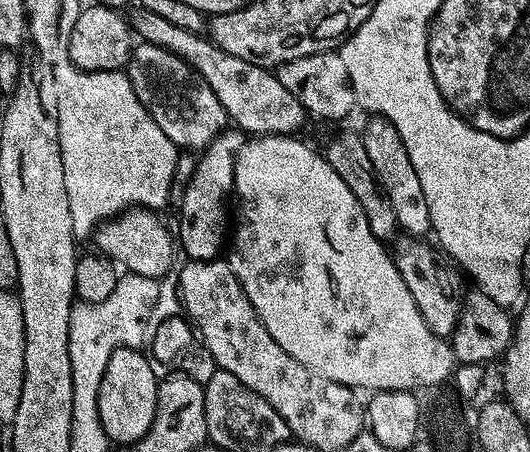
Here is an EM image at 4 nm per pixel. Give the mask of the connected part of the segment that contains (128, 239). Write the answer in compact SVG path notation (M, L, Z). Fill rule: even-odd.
M138 206L117 220L102 225L95 234L97 240L96 251L108 258L114 265L120 266L126 273L152 280L164 281L164 276L173 268L173 259L179 256L179 248L175 243L175 236L165 229L156 211L145 206Z

